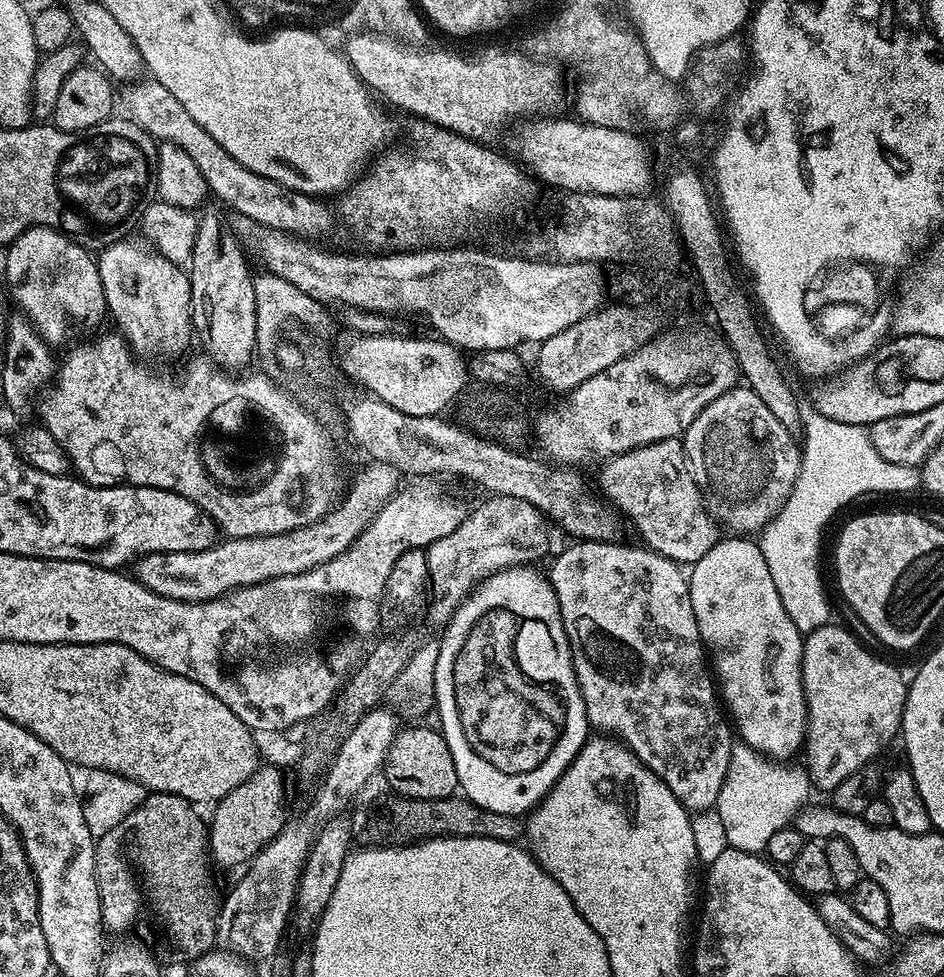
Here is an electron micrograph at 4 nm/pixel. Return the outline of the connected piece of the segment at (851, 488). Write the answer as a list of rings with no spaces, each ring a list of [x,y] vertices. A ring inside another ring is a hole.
[[[815,410],[803,413],[800,473],[794,490],[780,513],[758,536],[778,598],[782,598],[786,614],[790,614],[790,622],[794,622],[802,634],[818,630],[830,620],[828,596],[820,577],[820,539],[832,515],[867,492],[912,492],[921,484],[922,476],[916,468],[886,462],[886,458],[878,454],[867,427],[834,422]]]

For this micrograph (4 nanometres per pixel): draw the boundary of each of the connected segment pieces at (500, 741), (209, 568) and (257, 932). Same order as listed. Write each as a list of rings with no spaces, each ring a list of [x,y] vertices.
[[[535,567],[506,568],[502,572],[495,572],[493,576],[487,576],[481,584],[473,588],[472,593],[461,602],[456,613],[452,615],[451,622],[443,629],[437,669],[433,676],[436,687],[434,708],[440,714],[438,728],[444,733],[446,746],[450,746],[450,754],[454,758],[454,770],[458,770],[459,791],[480,808],[494,810],[494,814],[524,816],[531,813],[532,809],[548,795],[548,791],[556,785],[563,772],[572,765],[572,760],[590,736],[586,706],[574,674],[568,635],[560,617],[556,591],[545,577],[543,580],[532,568]]]
[[[370,460],[367,463],[357,474],[346,498],[343,497],[327,515],[310,525],[277,535],[228,538],[223,541],[225,544],[216,542],[201,552],[151,552],[148,556],[139,557],[135,565],[137,566],[135,575],[150,591],[160,596],[168,596],[172,600],[213,600],[216,596],[223,596],[225,592],[230,592],[234,588],[245,588],[270,578],[284,577],[286,574],[302,573],[313,569],[314,566],[332,561],[361,536],[362,530],[381,512],[382,506],[396,493],[402,483],[402,473],[394,465],[380,460]]]
[[[305,811],[298,820],[285,821],[282,830],[270,843],[264,845],[262,851],[243,869],[244,877],[228,892],[228,897],[223,897],[218,908],[216,922],[216,939],[223,951],[245,961],[273,959],[277,955],[277,948],[282,936],[287,931],[292,913],[293,902],[296,898],[297,883],[309,856],[309,850],[319,823],[312,818],[311,812]]]

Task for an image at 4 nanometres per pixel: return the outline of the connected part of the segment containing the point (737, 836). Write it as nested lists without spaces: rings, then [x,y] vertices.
[[[736,746],[732,749],[728,774],[724,779],[722,790],[716,799],[714,811],[722,818],[722,827],[726,829],[728,847],[737,848],[743,852],[763,853],[767,849],[770,838],[777,830],[789,827],[795,821],[796,815],[809,803],[808,795],[814,792],[814,785],[805,769],[784,768],[783,763],[773,762],[761,752],[747,746]]]

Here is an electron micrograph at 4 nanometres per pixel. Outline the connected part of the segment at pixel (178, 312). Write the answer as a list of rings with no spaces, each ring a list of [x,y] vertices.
[[[147,239],[115,240],[107,245],[98,256],[102,290],[105,294],[107,313],[116,319],[116,325],[133,349],[144,352],[180,352],[194,337],[192,323],[192,282],[189,273],[170,258],[161,254],[159,249]]]

